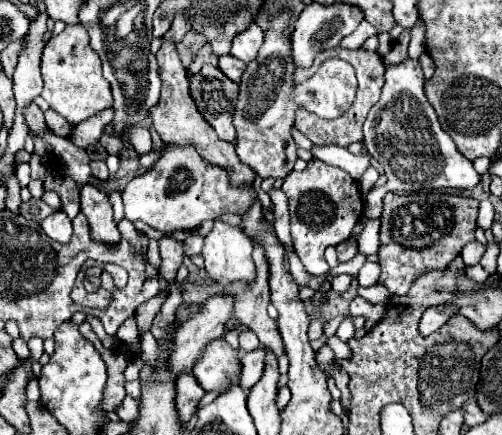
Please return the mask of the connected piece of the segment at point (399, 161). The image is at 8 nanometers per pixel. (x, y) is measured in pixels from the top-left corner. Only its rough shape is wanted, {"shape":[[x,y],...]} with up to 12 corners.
{"shape":[[418,60],[386,64],[364,144],[386,192],[474,188]]}

